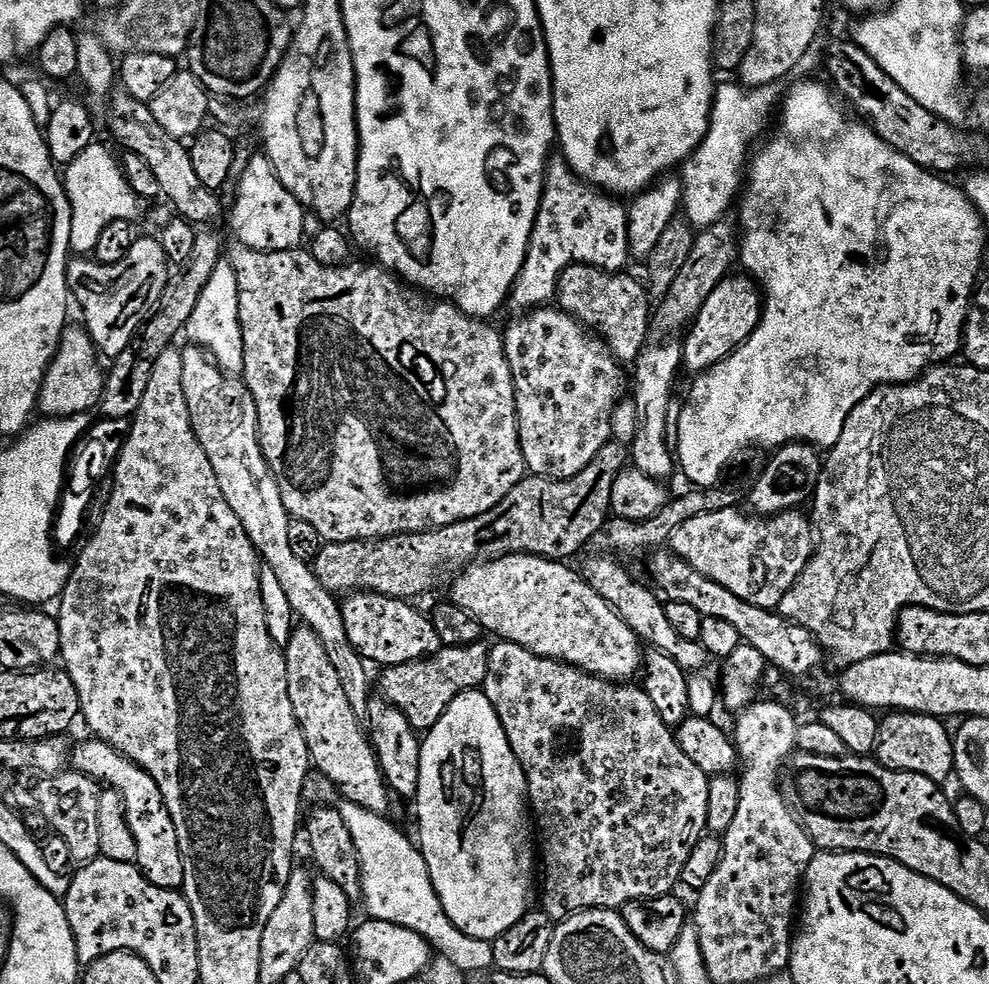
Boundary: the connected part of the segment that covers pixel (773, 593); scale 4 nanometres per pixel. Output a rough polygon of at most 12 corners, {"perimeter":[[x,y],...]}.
{"perimeter":[[723,508],[671,551],[730,594],[779,609],[814,548],[800,510]]}

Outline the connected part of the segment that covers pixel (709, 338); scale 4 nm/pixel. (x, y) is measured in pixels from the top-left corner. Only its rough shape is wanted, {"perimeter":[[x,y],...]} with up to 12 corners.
{"perimeter":[[729,275],[683,337],[685,373],[743,346],[760,325],[762,292]]}

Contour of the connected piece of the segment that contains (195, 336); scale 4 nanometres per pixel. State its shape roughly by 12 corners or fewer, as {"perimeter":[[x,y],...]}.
{"perimeter":[[267,156],[184,332],[293,521],[431,532],[526,476],[503,335],[296,248]]}

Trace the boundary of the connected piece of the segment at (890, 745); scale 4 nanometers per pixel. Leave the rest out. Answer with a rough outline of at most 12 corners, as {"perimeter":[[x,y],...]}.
{"perimeter":[[906,711],[880,720],[875,759],[895,772],[953,779],[945,721]]}

